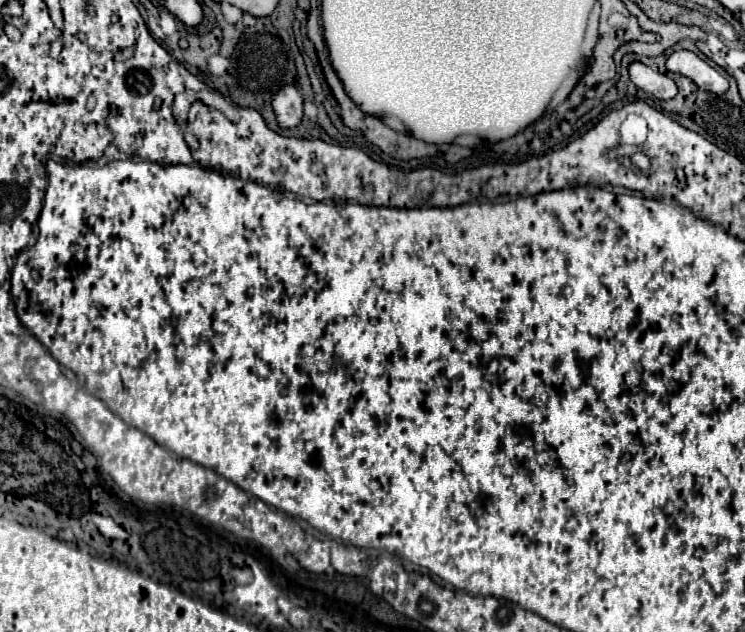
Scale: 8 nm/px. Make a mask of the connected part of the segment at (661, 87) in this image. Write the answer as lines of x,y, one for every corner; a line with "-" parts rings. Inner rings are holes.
641,62
629,64
629,78
637,88
645,90
647,94
655,96
657,100
669,100
677,94
677,86
669,76
659,74

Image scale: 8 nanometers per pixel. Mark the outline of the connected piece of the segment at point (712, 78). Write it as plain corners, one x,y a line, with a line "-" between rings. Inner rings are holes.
677,50
667,58
667,70
683,74
691,78
701,90
713,92
713,94
725,94
729,88
729,82
705,60
701,60
697,54
689,50

